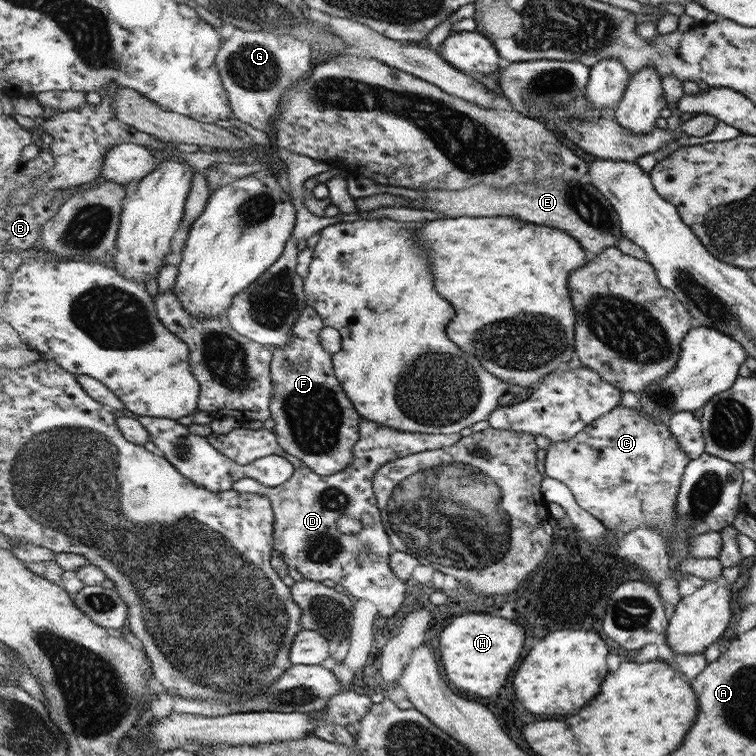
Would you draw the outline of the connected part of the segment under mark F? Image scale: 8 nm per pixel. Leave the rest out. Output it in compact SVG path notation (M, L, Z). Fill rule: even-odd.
M306 307L306 310L301 312L301 316L297 318L296 324L291 330L291 335L289 341L284 346L279 346L274 349L274 359L273 359L273 381L274 381L274 392L272 400L272 411L273 417L272 420L275 421L276 425L273 428L275 435L277 436L277 441L280 443L282 448L289 452L291 455L294 455L296 458L299 458L307 467L310 467L310 470L313 470L315 473L321 475L331 475L341 470L344 470L350 466L353 462L353 446L357 444L360 440L360 420L362 416L358 414L356 407L353 405L353 402L346 396L346 393L341 387L341 381L337 378L336 369L333 366L333 356L329 351L325 350L325 347L321 345L321 330L325 328L324 320L321 318L321 315L317 313L317 310L314 310L314 307Z

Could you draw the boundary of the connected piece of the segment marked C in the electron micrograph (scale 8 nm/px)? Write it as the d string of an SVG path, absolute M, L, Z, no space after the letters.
M621 404L585 426L576 437L562 442L552 442L542 455L546 476L565 484L572 491L576 502L600 520L606 528L622 534L649 526L666 535L667 550L670 549L668 539L673 536L675 505L683 473L691 458L681 447L677 436L661 420L653 419L642 411Z

